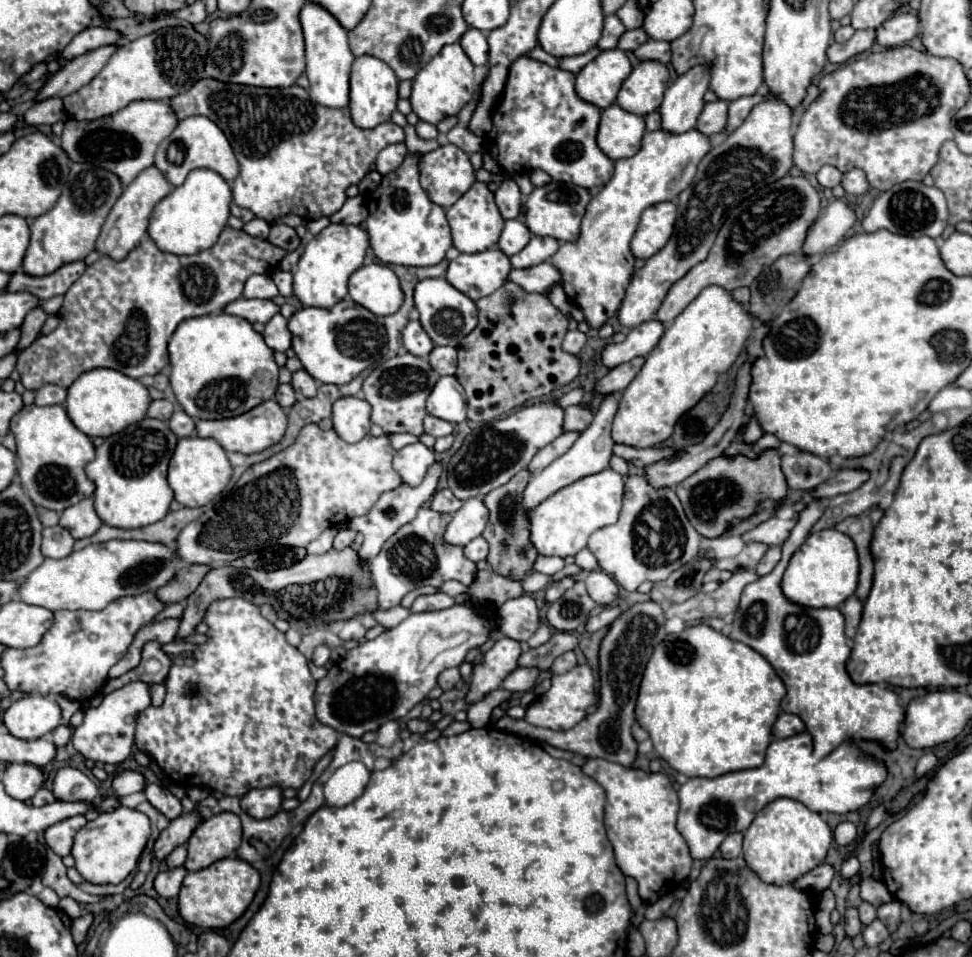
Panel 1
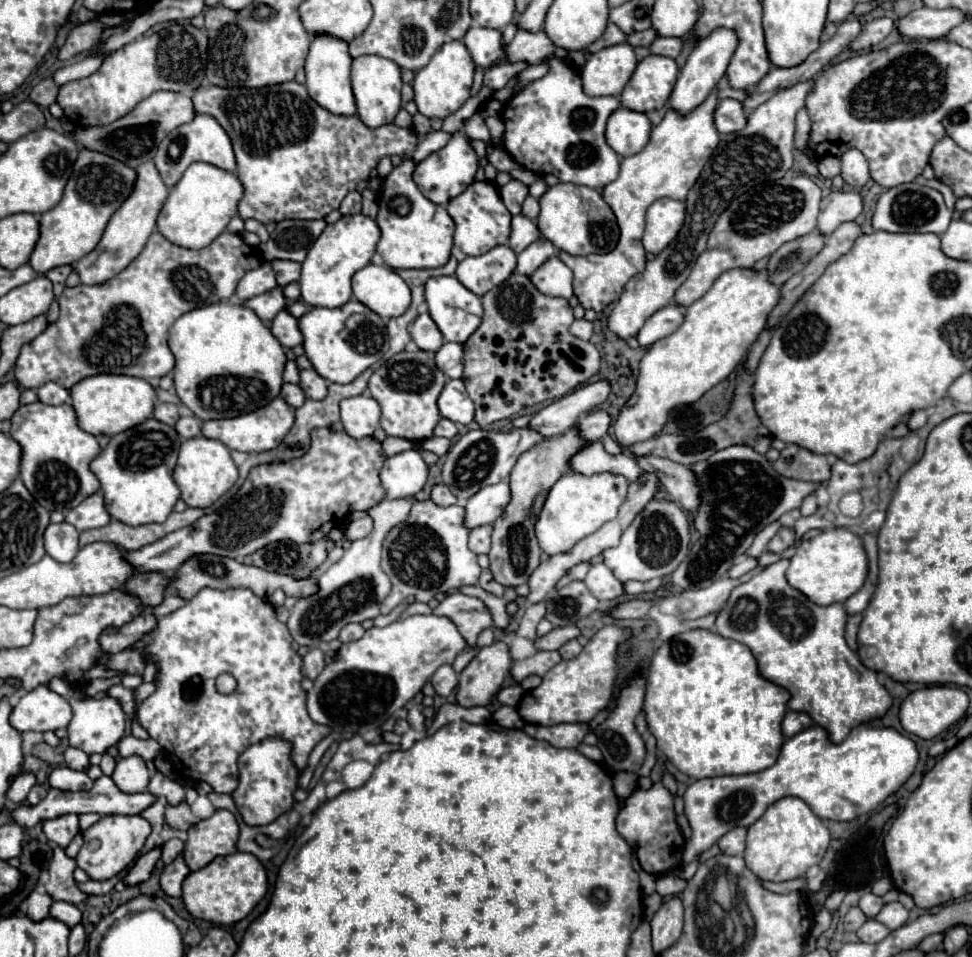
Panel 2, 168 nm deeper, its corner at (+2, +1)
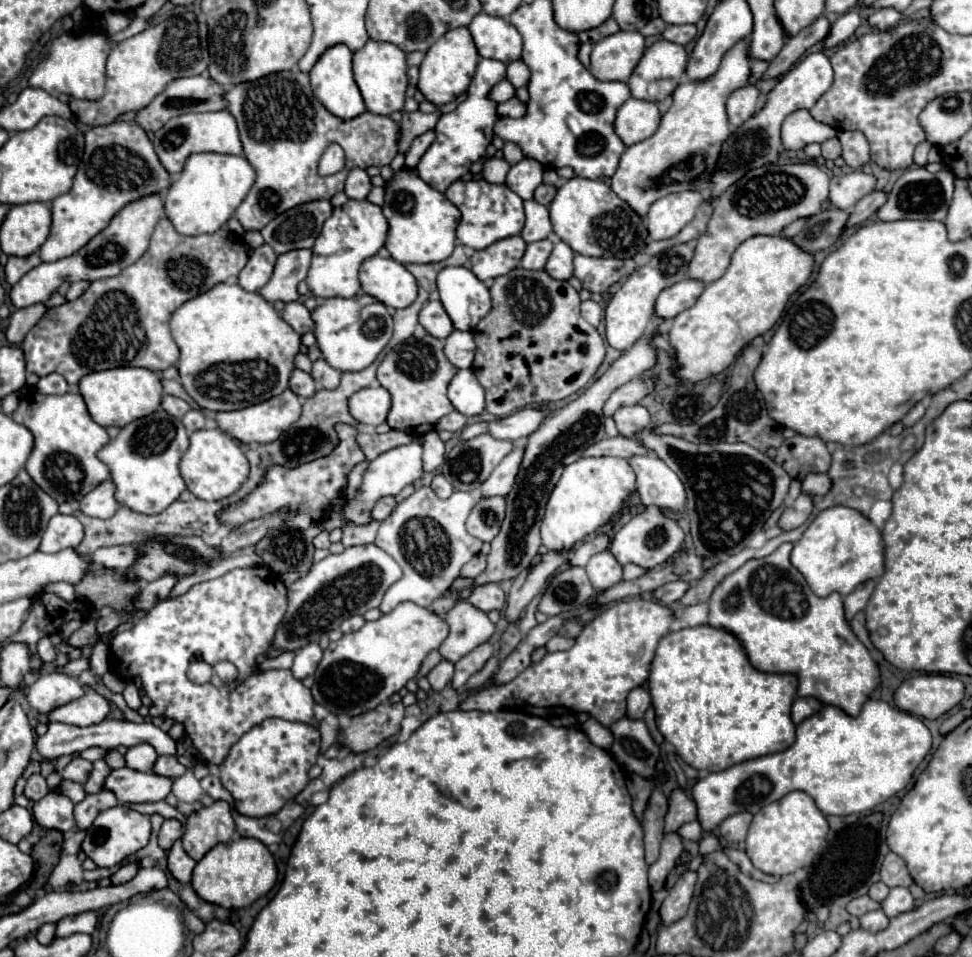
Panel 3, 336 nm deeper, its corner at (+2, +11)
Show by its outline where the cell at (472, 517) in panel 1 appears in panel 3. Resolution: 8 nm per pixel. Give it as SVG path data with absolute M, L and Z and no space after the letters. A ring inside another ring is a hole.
M515 446L503 458L503 462L491 472L491 476L481 486L485 496L507 496L509 494L509 490L513 488L517 470L521 466L521 460L523 460L523 450L525 450L525 446Z

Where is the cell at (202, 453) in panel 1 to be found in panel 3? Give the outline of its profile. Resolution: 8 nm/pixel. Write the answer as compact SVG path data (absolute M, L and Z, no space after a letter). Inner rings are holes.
M215 428L215 430L197 430L191 434L189 450L185 452L179 468L181 476L187 482L187 488L191 494L195 494L201 500L221 500L231 496L239 490L239 486L249 476L249 460L239 448L237 440L233 440L227 432Z

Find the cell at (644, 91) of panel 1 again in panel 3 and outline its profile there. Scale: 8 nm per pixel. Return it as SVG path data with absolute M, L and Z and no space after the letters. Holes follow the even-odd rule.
M667 40L655 42L645 50L641 62L627 82L631 94L649 102L667 98L679 86L687 68L687 60L689 58L683 46Z

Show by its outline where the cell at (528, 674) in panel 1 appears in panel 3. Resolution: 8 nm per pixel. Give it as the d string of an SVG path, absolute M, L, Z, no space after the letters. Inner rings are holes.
M553 636L547 642L547 650L549 652L557 652L557 650L569 650L575 644L575 638L567 638L567 636Z

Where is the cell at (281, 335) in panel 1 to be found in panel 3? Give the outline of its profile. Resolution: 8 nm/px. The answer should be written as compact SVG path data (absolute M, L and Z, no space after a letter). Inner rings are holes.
M289 302L283 310L283 320L293 326L295 332L307 334L315 330L315 322L311 318L311 312L303 306L303 302Z

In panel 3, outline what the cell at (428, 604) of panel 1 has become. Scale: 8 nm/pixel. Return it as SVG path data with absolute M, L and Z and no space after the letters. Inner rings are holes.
M483 584L473 590L473 594L467 598L467 602L471 602L473 606L477 606L483 612L501 610L505 606L505 592L501 590L499 584ZM501 596L503 596L503 602L501 602Z

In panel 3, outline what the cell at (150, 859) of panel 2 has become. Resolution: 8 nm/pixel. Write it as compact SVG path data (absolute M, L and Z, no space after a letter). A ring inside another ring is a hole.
M125 864L125 866L121 866L121 868L111 876L111 884L113 884L113 886L119 886L119 884L129 882L129 880L137 874L137 870L139 870L137 864Z

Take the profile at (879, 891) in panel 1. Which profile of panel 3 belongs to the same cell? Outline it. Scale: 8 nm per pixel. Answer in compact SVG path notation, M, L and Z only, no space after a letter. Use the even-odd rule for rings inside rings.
M889 852L885 862L883 862L883 868L881 868L881 880L889 886L889 888L895 888L895 886L911 886L913 884L913 878L905 866L905 862Z

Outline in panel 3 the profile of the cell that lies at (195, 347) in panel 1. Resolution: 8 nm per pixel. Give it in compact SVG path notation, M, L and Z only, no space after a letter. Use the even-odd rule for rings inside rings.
M221 282L179 306L169 326L181 350L177 362L181 384L201 408L241 410L279 396L289 386L301 334L261 294L247 292L235 282Z

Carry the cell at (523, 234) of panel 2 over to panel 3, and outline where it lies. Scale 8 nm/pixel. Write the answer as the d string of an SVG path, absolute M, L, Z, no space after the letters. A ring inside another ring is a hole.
M527 200L525 202L525 216L527 216L527 222L525 222L525 228L521 232L521 238L527 244L549 238L549 234L553 232L553 226L549 220L547 206L543 206L535 200Z

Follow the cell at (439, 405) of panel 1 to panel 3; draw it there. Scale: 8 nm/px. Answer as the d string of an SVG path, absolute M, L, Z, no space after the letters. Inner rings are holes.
M459 370L449 384L449 400L463 416L479 416L485 412L485 390L479 386L473 370Z

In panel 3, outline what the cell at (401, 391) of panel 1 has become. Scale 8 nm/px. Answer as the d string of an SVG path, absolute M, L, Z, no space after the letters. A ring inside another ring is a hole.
M429 334L423 340L407 338L407 348L405 344L399 344L393 350L389 350L377 368L379 384L385 390L389 390L393 398L387 424L395 430L403 430L411 434L413 438L425 436L427 432L431 432L439 422L439 418L443 418L453 410L453 404L447 398L447 386L455 374L457 374L457 368L447 360L443 352L443 340L433 338Z

